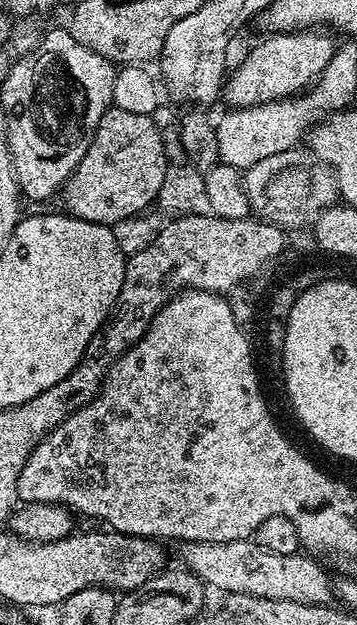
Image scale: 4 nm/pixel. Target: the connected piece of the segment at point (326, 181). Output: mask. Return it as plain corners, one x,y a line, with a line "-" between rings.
299,146
289,148
280,154
264,154
258,161
245,169
244,181
248,200
250,202
250,211
257,219
266,220
270,224
276,224
283,230
290,228
302,228
313,225
319,214
326,211
327,208
333,208
339,203
338,183
334,177
334,172
323,160
316,158
316,154

